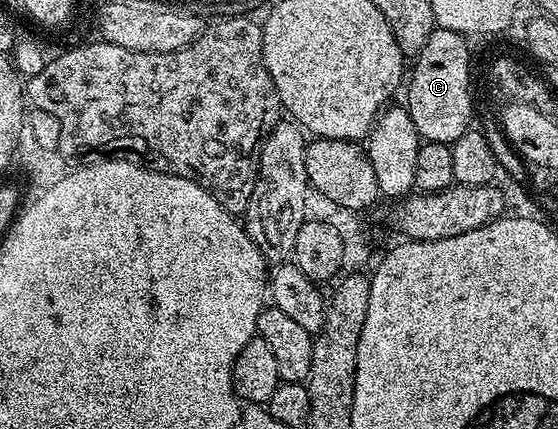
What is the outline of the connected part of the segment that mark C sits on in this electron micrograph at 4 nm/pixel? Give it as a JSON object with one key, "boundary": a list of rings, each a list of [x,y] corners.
{"boundary":[[[437,27],[432,31],[432,35],[428,35],[428,43],[424,43],[424,51],[420,51],[417,57],[413,58],[414,70],[411,73],[409,70],[408,73],[404,108],[410,112],[412,123],[423,142],[431,141],[451,146],[456,139],[460,139],[460,135],[464,135],[467,129],[471,128],[470,116],[474,113],[474,93],[470,90],[470,59],[472,59],[472,52],[466,45],[463,34]]]}

